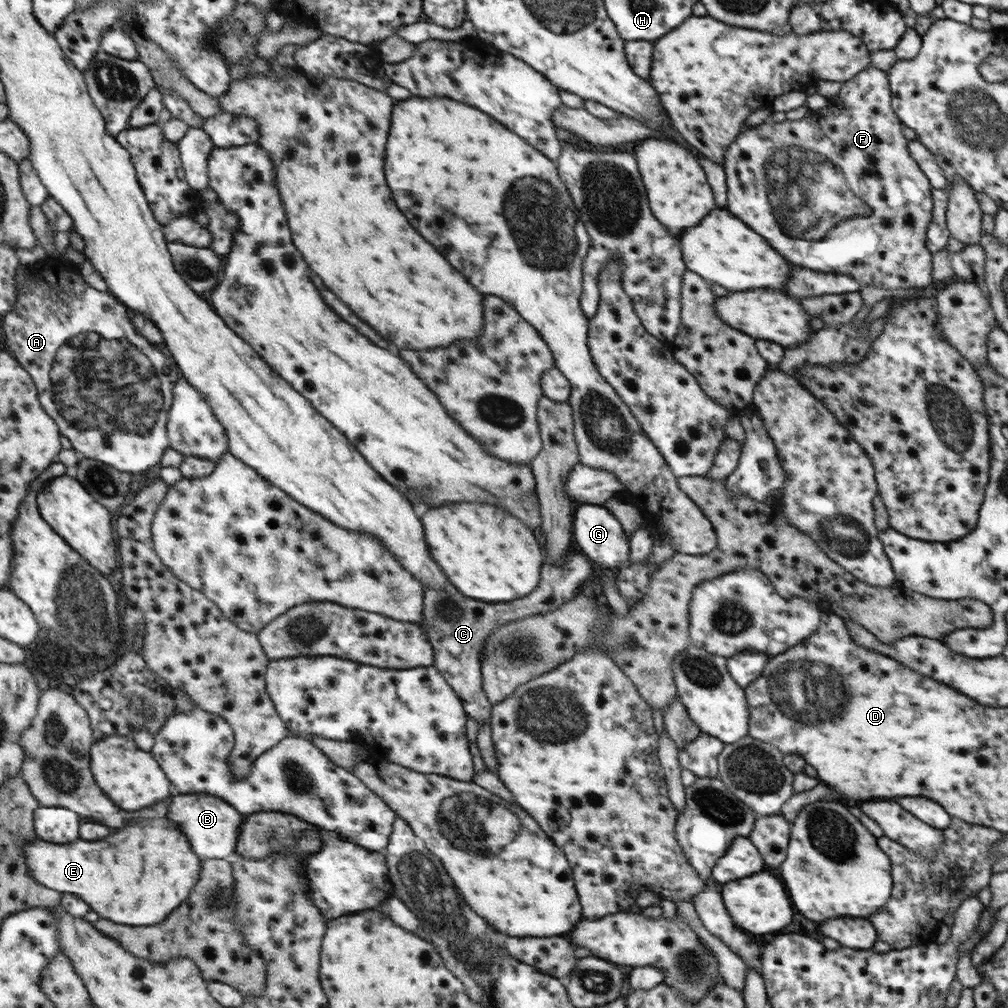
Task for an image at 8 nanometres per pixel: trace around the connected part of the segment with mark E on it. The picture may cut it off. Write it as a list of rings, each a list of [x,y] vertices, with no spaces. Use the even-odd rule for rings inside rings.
[[[138,818],[124,830],[118,830],[110,838],[100,842],[80,839],[80,842],[56,844],[37,838],[25,846],[25,853],[31,866],[31,873],[48,888],[59,890],[62,894],[78,894],[88,904],[92,904],[92,908],[102,916],[112,918],[119,924],[136,927],[148,927],[167,921],[192,897],[196,885],[203,876],[204,859],[196,854],[190,838],[180,830],[176,822],[170,820],[170,828],[168,828],[166,818],[156,818],[156,820]]]

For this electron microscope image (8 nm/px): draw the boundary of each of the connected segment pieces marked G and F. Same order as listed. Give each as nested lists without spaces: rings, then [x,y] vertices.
[[[595,503],[581,504],[575,514],[576,550],[591,560],[597,569],[620,568],[631,557],[631,543],[620,522],[604,506]]]
[[[869,68],[841,86],[839,93],[834,96],[835,101],[832,102],[834,108],[838,108],[838,112],[822,114],[819,111],[811,111],[809,117],[802,120],[786,120],[776,123],[769,119],[758,126],[748,125],[727,149],[726,160],[723,162],[728,189],[725,210],[730,214],[740,214],[740,219],[744,218],[744,222],[748,222],[748,226],[752,226],[752,230],[756,230],[758,234],[764,234],[764,238],[768,238],[768,242],[772,242],[772,246],[776,246],[776,250],[780,250],[780,254],[784,254],[794,264],[800,264],[800,266],[806,266],[806,268],[812,268],[812,270],[820,272],[832,271],[836,274],[850,274],[854,279],[858,279],[861,286],[875,286],[888,290],[924,288],[928,284],[932,284],[933,254],[927,249],[926,235],[928,225],[932,219],[933,200],[931,190],[933,186],[918,166],[918,163],[910,156],[908,148],[906,148],[908,140],[902,136],[902,126],[900,126],[900,120],[898,120],[899,115],[895,113],[891,106],[891,96],[890,77],[887,72],[882,72],[878,68]]]

